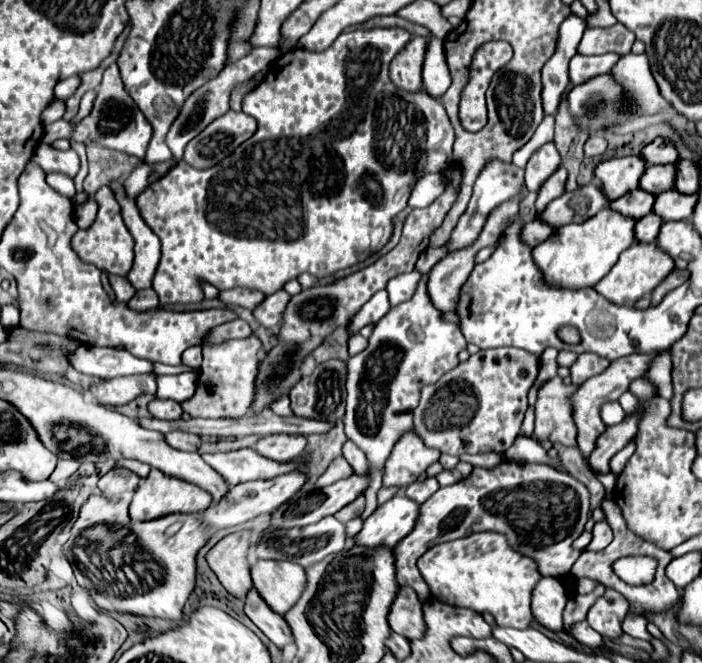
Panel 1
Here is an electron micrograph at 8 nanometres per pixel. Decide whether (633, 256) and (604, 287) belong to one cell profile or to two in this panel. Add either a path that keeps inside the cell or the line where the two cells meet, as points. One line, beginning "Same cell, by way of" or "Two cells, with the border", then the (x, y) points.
Same cell, by way of (619, 270)

